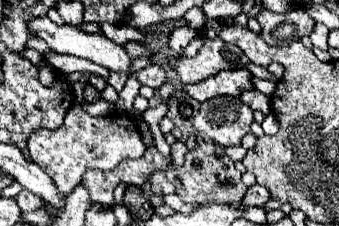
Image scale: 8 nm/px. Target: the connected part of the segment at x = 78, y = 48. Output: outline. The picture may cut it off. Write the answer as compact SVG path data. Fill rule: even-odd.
M46 16L28 22L28 28L36 32L36 36L42 38L54 52L86 58L94 64L108 68L110 72L130 74L132 58L124 52L122 46L114 44L104 34L88 34L74 26L56 26Z

